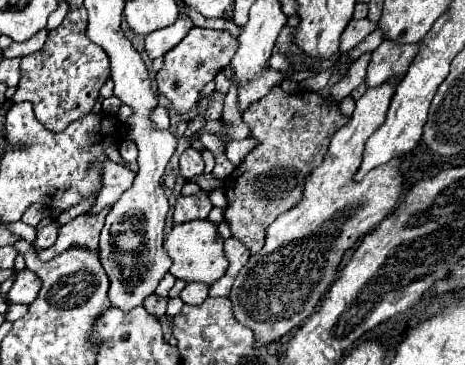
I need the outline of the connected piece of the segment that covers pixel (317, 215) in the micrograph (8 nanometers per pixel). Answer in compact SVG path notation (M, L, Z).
M391 77L383 85L365 91L349 123L333 135L323 163L307 177L303 199L267 227L265 247L261 253L251 255L239 271L229 297L237 321L253 329L257 345L277 341L291 329L297 329L335 281L345 251L355 247L397 205L405 181L401 157L369 171L361 181L355 181L355 173L361 165L365 141L383 123L399 83L401 79Z

